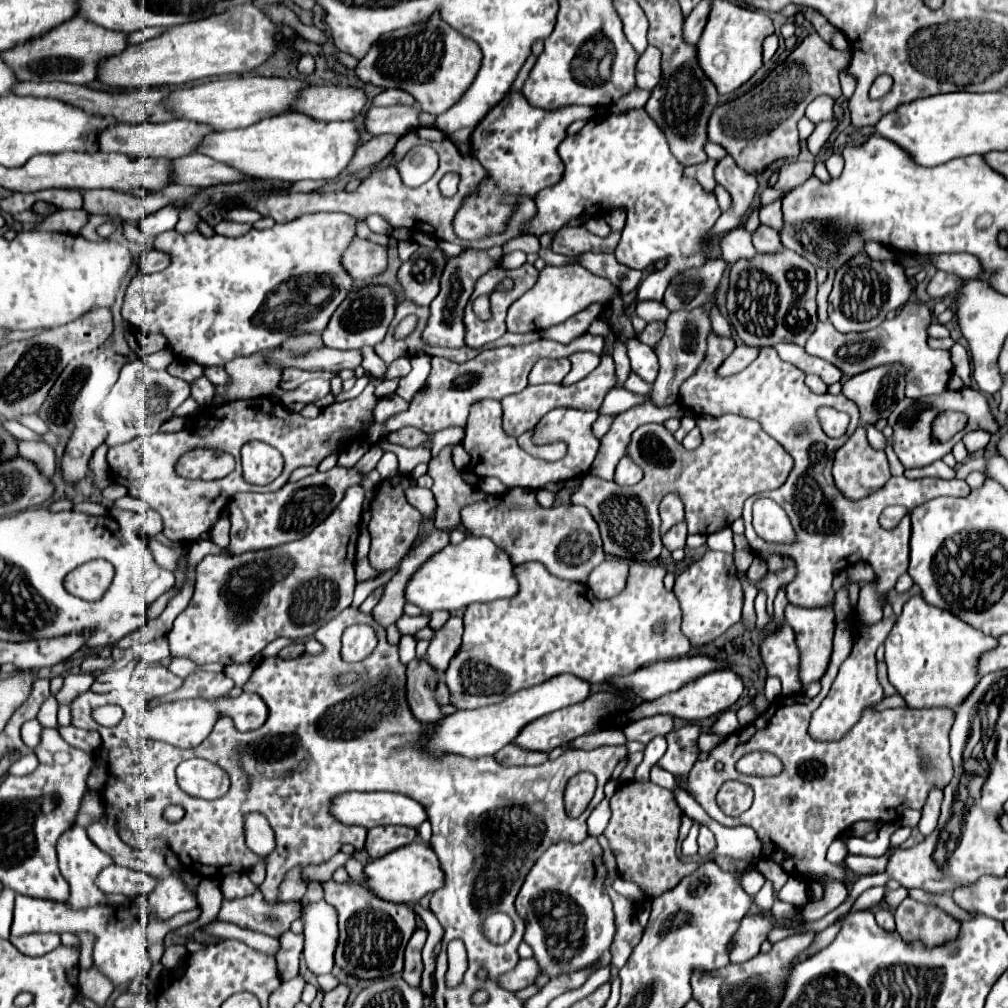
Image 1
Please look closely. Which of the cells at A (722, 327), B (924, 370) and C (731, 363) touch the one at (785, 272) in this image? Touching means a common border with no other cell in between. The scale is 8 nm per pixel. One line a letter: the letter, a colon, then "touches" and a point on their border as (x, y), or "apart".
A: touches (730, 325)
B: touches (811, 335)
C: touches (749, 345)

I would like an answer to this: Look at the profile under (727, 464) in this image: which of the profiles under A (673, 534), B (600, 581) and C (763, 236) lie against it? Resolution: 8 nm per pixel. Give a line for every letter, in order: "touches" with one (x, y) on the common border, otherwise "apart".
A: touches (686, 527)
B: touches (619, 556)
C: apart

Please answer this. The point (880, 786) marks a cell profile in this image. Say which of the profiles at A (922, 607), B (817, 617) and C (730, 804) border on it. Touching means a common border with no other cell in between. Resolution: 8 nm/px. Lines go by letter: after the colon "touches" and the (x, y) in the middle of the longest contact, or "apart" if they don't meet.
A: touches (930, 707)
B: touches (827, 664)
C: touches (739, 782)

